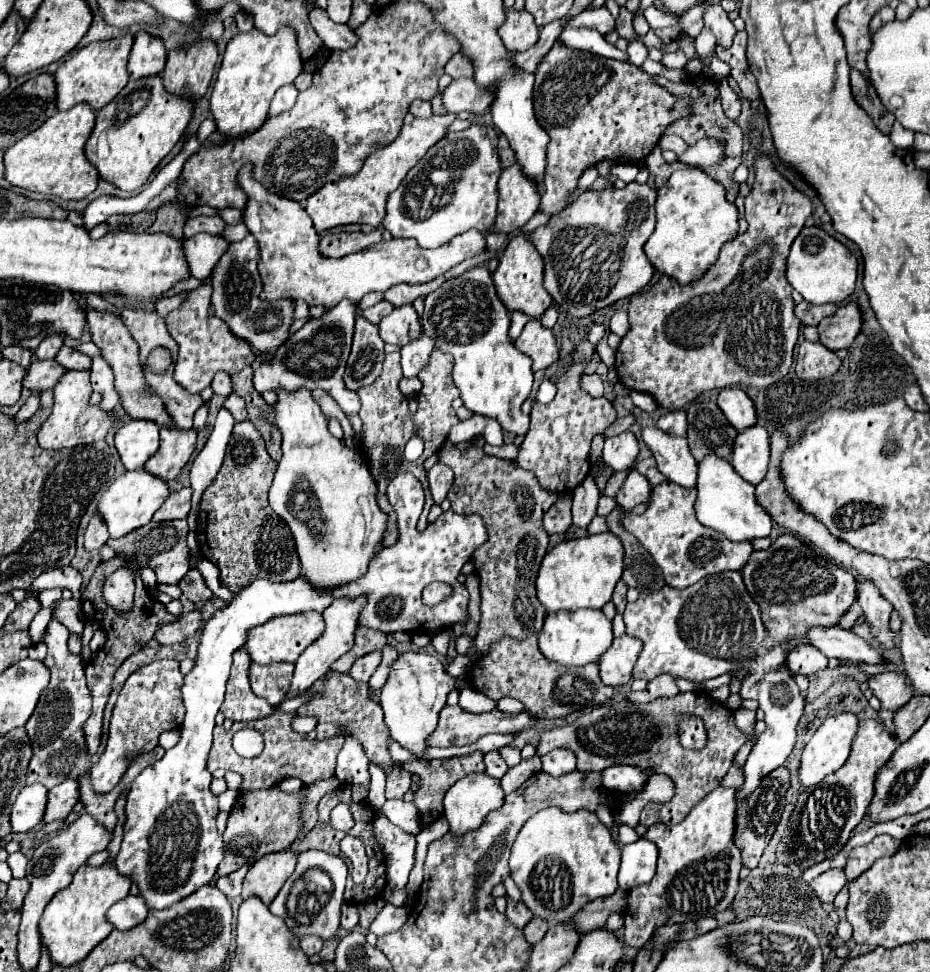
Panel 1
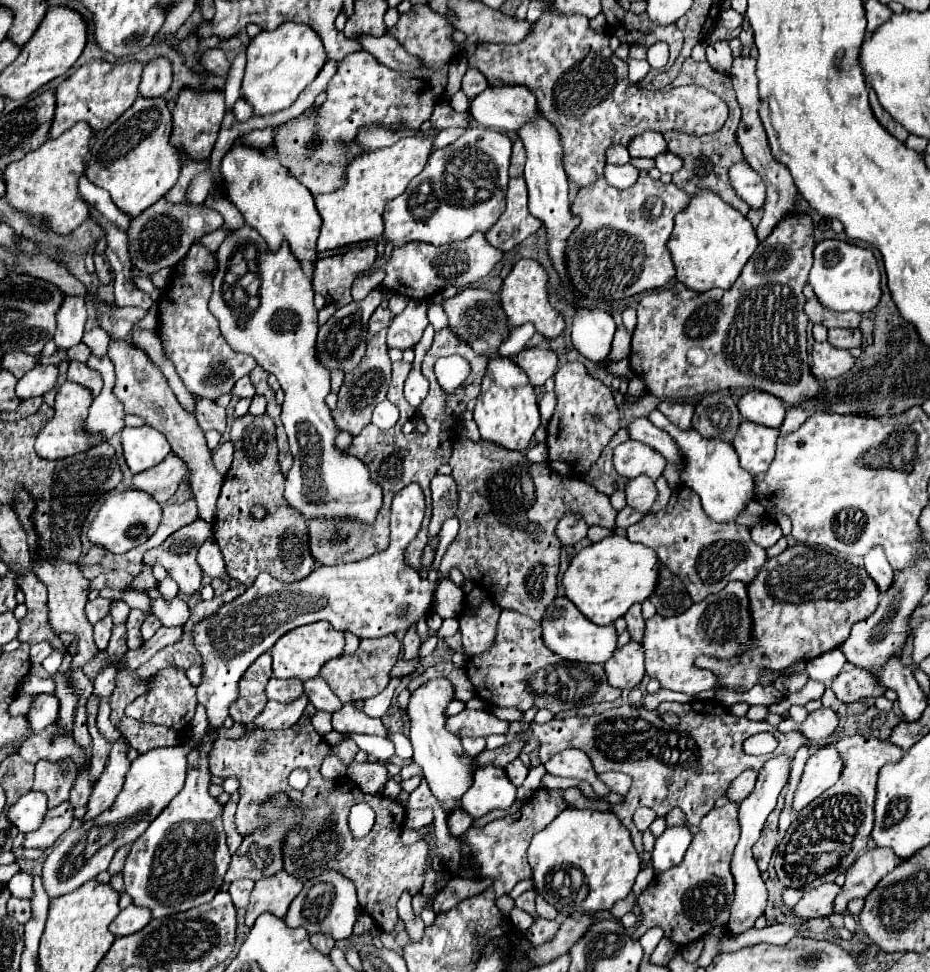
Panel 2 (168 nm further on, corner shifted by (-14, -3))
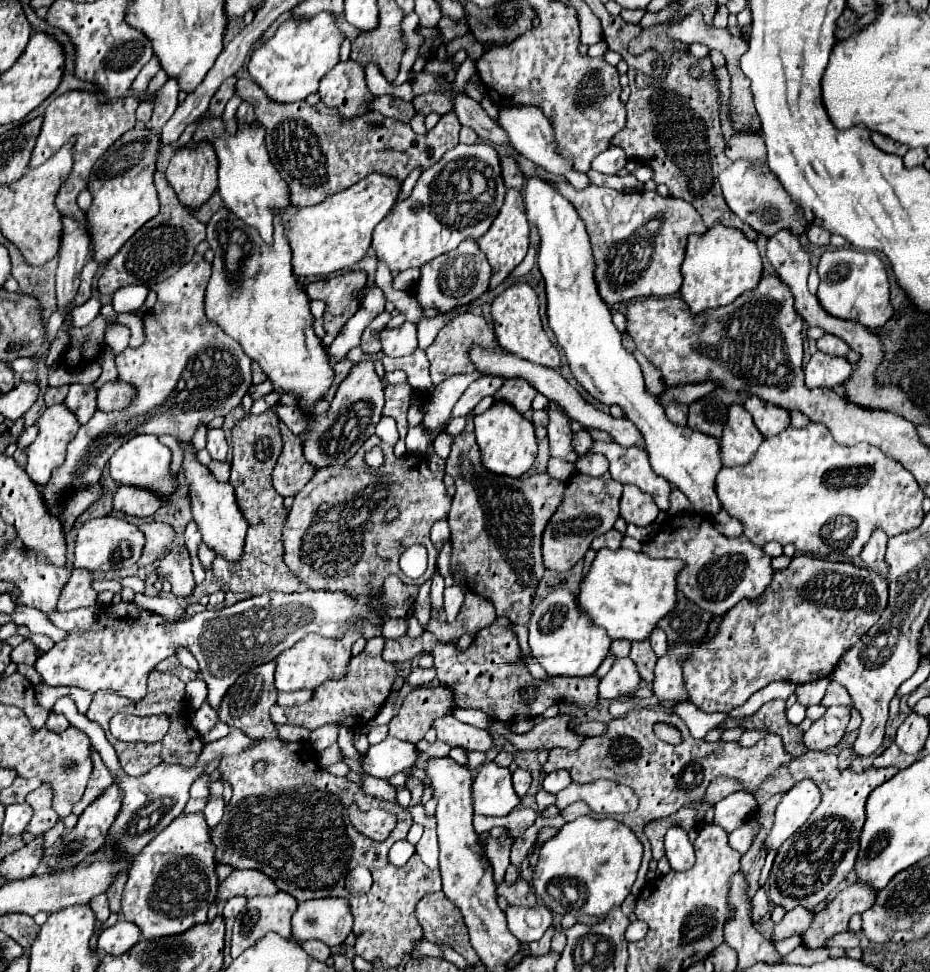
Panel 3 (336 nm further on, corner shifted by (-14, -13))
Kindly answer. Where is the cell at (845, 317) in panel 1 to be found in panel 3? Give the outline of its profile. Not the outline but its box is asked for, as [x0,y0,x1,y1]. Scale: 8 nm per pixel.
[818,333,850,357]

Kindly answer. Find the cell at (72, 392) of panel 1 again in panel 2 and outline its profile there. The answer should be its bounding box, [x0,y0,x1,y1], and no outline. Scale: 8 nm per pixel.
[36,381,92,459]

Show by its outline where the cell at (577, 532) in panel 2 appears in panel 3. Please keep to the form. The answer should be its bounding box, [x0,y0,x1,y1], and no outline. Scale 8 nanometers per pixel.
[542,473,622,571]

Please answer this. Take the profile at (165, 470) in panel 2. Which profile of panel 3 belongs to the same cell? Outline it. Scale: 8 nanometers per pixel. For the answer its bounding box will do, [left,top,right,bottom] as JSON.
[114,487,162,517]

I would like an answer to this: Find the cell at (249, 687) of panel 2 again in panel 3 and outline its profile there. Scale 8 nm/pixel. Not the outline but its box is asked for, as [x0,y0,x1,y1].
[218,661,278,739]

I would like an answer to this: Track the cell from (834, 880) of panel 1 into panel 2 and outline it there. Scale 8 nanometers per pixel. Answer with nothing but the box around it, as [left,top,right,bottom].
[792,883,840,921]

